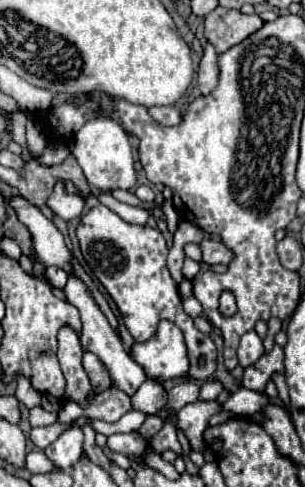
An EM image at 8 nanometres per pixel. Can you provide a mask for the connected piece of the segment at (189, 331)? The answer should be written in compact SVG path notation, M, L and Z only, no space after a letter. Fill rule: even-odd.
M96 205L86 215L82 215L76 235L80 239L80 249L82 249L86 263L90 265L94 275L108 289L110 297L118 305L124 325L128 327L130 335L138 343L144 343L156 335L158 323L162 319L176 323L182 329L184 341L188 347L188 359L190 359L188 377L196 381L210 379L217 368L216 345L210 339L210 335L204 335L194 327L192 317L186 315L182 309L182 297L178 293L178 285L172 281L166 269L168 247L166 247L166 239L162 237L162 233L146 225L144 227L130 225L124 219L120 219L114 211L110 211L108 207ZM200 355L206 357L204 367L198 365Z

